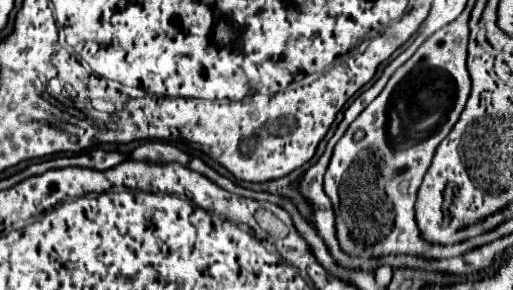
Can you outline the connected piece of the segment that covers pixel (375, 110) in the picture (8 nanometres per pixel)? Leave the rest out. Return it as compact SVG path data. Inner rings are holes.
M458 20L434 32L416 52L404 62L388 80L378 98L374 98L362 114L348 126L344 136L336 142L334 154L324 174L324 192L334 208L336 238L342 252L358 258L382 258L390 254L410 254L428 260L444 260L466 254L476 246L490 242L490 234L470 238L454 246L432 246L420 238L414 222L414 202L420 182L432 162L434 150L448 136L456 120L460 118L466 100L470 96L470 76L466 70L466 50L460 50L460 24ZM354 130L364 130L366 136L360 142L352 140Z

